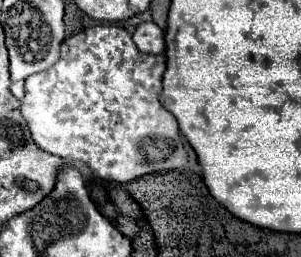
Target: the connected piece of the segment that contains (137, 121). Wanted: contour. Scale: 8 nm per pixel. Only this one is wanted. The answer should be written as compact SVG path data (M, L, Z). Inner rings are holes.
M95 25L65 39L61 61L25 81L21 113L29 125L31 137L43 151L63 159L83 161L105 181L129 183L147 173L181 169L187 163L187 151L181 143L179 125L159 101L163 71L165 55L137 51L131 35L119 25Z

